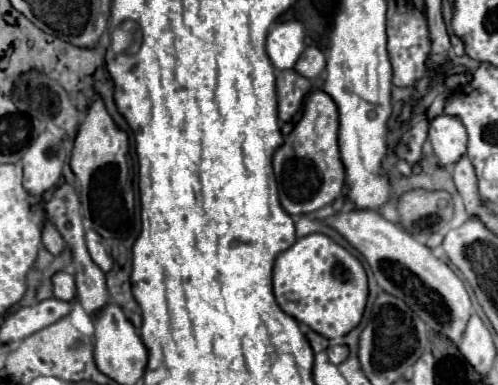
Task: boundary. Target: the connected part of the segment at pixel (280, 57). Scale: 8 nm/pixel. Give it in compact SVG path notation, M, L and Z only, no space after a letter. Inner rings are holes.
M285 21L267 35L267 55L275 69L291 69L305 49L305 29L301 21Z

